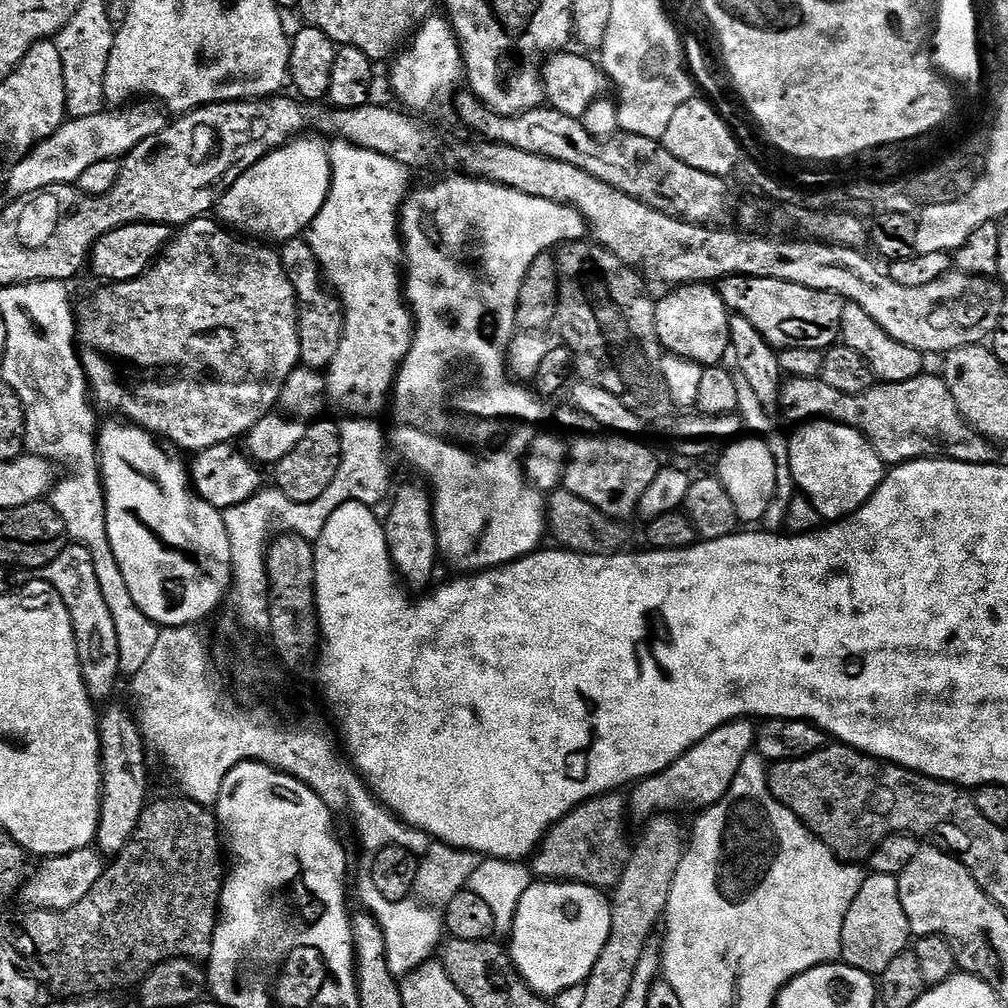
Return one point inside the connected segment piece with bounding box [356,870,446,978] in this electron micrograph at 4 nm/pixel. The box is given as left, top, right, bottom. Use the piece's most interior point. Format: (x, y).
(412, 930)

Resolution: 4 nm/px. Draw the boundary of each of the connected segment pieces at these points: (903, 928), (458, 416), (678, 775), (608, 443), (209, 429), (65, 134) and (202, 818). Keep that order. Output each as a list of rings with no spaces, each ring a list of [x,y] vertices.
[[[865,875],[858,898],[850,902],[850,910],[842,927],[841,952],[843,963],[867,972],[876,978],[909,947],[913,939],[910,926],[906,922],[906,910],[902,910],[900,881],[894,876]]]
[[[455,174],[440,180],[437,184],[428,184],[411,193],[400,210],[400,234],[403,237],[406,275],[403,277],[406,303],[412,310],[414,331],[412,345],[406,354],[394,385],[394,404],[396,400],[396,420],[400,425],[396,433],[391,433],[390,444],[400,456],[420,476],[425,476],[427,487],[432,497],[432,514],[436,521],[436,546],[441,557],[448,559],[452,568],[457,568],[460,574],[475,574],[488,572],[492,568],[500,568],[503,564],[512,564],[531,552],[537,551],[540,544],[546,540],[548,526],[548,510],[546,496],[536,491],[530,483],[524,462],[532,441],[538,432],[528,424],[540,424],[544,420],[545,401],[531,387],[517,382],[508,366],[508,348],[518,334],[516,315],[518,314],[518,294],[522,290],[522,278],[526,278],[526,270],[530,270],[530,262],[538,258],[538,254],[567,245],[569,242],[580,242],[589,235],[590,229],[584,217],[571,208],[569,204],[550,202],[546,198],[534,198],[530,194],[522,194],[513,188],[495,184],[492,180],[482,180],[467,174]]]
[[[748,718],[732,720],[728,724],[718,726],[706,738],[702,738],[686,754],[682,754],[674,763],[657,776],[649,776],[641,780],[631,789],[630,808],[643,818],[651,818],[657,814],[684,814],[687,808],[703,810],[717,804],[730,790],[734,778],[738,774],[738,766],[742,766],[742,758],[753,751],[756,742],[756,728]]]
[[[623,434],[600,435],[604,436],[580,436],[571,441],[562,486],[570,490],[570,494],[578,494],[578,498],[602,510],[611,520],[628,522],[631,516],[637,515],[642,494],[646,494],[662,464],[646,445],[639,444],[639,439]]]
[[[215,219],[191,220],[173,235],[160,256],[141,276],[130,282],[109,283],[101,288],[104,289],[92,300],[92,313],[89,314],[88,321],[85,324],[83,321],[82,324],[82,344],[83,347],[84,344],[88,347],[82,352],[84,373],[95,407],[101,413],[104,411],[108,412],[104,414],[115,414],[125,421],[137,424],[160,439],[167,440],[169,444],[175,444],[185,453],[195,454],[210,446],[239,441],[239,436],[240,439],[247,437],[251,428],[276,407],[286,386],[286,378],[290,378],[292,371],[301,367],[296,295],[294,286],[290,286],[290,278],[286,278],[279,251],[275,247],[241,238]]]
[[[136,102],[123,110],[105,110],[93,117],[69,119],[28,156],[23,156],[17,164],[11,165],[9,172],[12,173],[8,176],[11,195],[18,197],[34,194],[34,190],[55,184],[75,185],[85,170],[94,166],[94,162],[120,160],[133,152],[146,138],[168,127],[169,123],[169,113],[156,102]]]
[[[179,798],[180,800],[160,800],[157,804],[149,803],[144,813],[140,815],[138,826],[130,838],[130,842],[119,856],[115,857],[105,867],[102,878],[94,882],[94,890],[82,898],[82,902],[75,904],[69,912],[63,913],[64,917],[64,952],[60,955],[55,965],[56,973],[52,976],[52,988],[57,997],[73,1000],[76,996],[103,996],[105,994],[120,994],[123,988],[135,989],[158,966],[173,958],[186,958],[197,962],[207,962],[212,953],[212,943],[216,933],[216,922],[220,915],[220,891],[224,888],[226,863],[220,857],[222,852],[222,833],[220,823],[216,820],[215,811],[203,804],[196,804],[193,800]]]

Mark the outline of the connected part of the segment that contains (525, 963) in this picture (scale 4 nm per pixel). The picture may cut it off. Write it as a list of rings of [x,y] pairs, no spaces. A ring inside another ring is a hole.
[[[563,880],[532,882],[522,894],[517,913],[514,914],[510,935],[512,963],[516,965],[517,972],[524,977],[528,987],[538,996],[555,998],[571,987],[583,985],[590,970],[594,970],[594,962],[598,962],[598,954],[602,954],[606,946],[606,938],[610,938],[611,917],[612,901],[599,888]]]

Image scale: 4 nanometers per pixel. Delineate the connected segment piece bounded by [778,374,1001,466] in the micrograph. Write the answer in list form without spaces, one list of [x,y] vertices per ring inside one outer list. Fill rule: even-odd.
[[[921,374],[893,384],[876,382],[862,394],[842,394],[842,390],[834,390],[834,386],[826,386],[826,382],[818,378],[794,376],[780,385],[778,409],[786,419],[795,422],[831,420],[841,429],[861,432],[888,466],[925,458],[943,458],[967,464],[997,463],[1001,459],[996,449],[999,447],[966,423],[958,406],[954,406],[954,394],[950,394],[943,378],[928,375]]]

